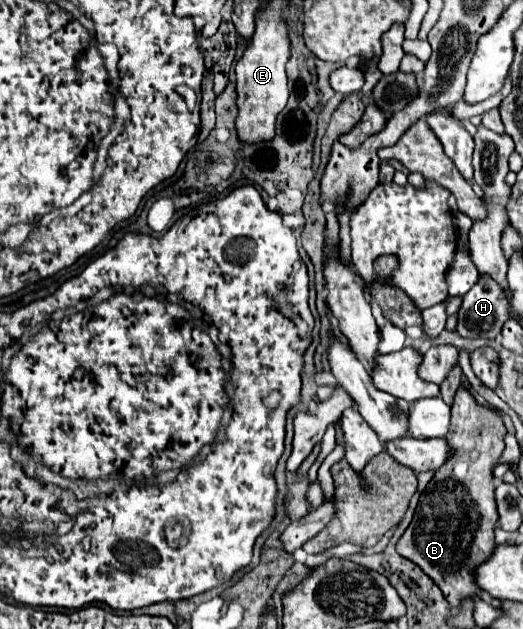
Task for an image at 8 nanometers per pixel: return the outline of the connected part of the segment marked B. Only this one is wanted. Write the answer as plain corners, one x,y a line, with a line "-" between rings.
459,385
453,405
453,429
449,429
449,445
459,453
453,461
441,465
427,489
419,497
413,521
397,541
397,553
419,565
443,591
451,607
459,607
463,601
473,599
479,591
475,581
475,569
483,565
495,551
495,477
493,469
505,449
505,423
497,409
483,407
475,401
471,391

